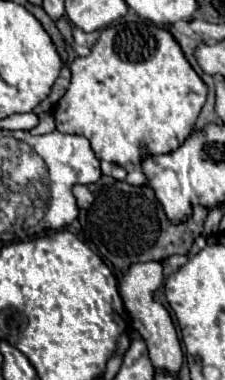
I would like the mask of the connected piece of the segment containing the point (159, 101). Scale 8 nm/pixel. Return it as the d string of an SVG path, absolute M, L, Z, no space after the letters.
M117 21L105 27L99 41L91 47L91 53L71 63L71 73L71 83L53 109L57 131L87 137L97 159L121 167L127 163L139 165L141 153L161 155L175 151L191 135L207 97L205 83L187 63L179 43L169 31L153 23Z

